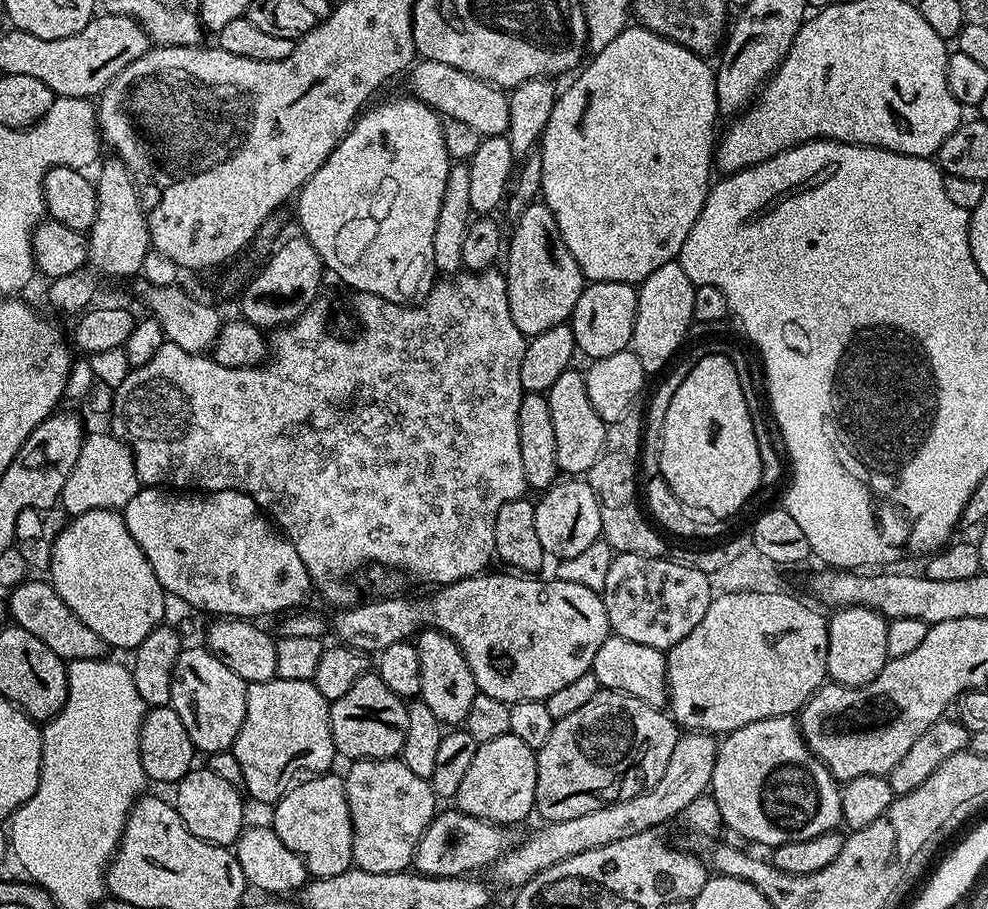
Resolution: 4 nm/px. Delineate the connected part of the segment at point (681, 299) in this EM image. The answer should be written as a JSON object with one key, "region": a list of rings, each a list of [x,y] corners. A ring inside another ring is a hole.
{"region":[[[678,262],[658,266],[648,277],[640,281],[636,294],[636,321],[634,322],[634,334],[630,350],[642,362],[645,373],[660,372],[672,360],[672,355],[684,344],[684,339],[688,336],[688,327],[694,324],[694,294],[697,285],[686,278],[686,270]]]}

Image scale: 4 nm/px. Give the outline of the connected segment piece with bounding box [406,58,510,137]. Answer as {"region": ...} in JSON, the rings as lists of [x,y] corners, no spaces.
{"region":[[[427,58],[421,59],[407,73],[406,79],[408,79],[409,86],[412,87],[411,95],[422,103],[435,108],[441,117],[466,122],[480,133],[481,137],[502,136],[507,133],[510,106],[505,89],[498,88],[495,84],[488,84],[485,80],[474,78],[454,66],[446,66],[446,62]]]}

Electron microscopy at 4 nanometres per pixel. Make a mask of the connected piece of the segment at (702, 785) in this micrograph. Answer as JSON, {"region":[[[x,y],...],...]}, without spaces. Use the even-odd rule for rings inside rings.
{"region":[[[685,731],[674,746],[674,754],[670,754],[670,766],[666,766],[666,774],[656,783],[656,787],[629,800],[602,806],[602,810],[590,810],[590,814],[582,814],[582,818],[545,823],[543,825],[545,828],[530,833],[517,848],[515,845],[496,861],[494,871],[497,878],[505,880],[513,890],[519,890],[542,870],[572,855],[604,847],[608,843],[630,838],[631,835],[659,829],[659,824],[674,819],[679,812],[680,815],[687,813],[690,802],[694,802],[709,791],[717,747],[718,740],[715,735]]]}

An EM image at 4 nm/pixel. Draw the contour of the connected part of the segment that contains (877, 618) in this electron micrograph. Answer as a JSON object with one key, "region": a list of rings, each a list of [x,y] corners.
{"region":[[[841,608],[831,613],[828,625],[828,653],[826,676],[831,683],[847,688],[860,688],[868,684],[888,665],[886,650],[888,620],[872,608]]]}

